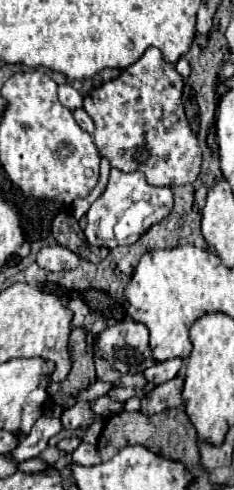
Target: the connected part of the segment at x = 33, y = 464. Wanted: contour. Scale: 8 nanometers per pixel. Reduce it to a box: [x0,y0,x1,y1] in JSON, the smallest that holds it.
[17,459,55,473]

